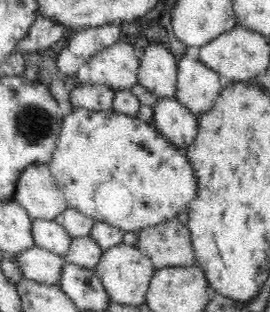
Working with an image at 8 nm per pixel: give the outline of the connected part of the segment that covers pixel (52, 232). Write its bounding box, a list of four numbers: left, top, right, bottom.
[32,219,72,256]

